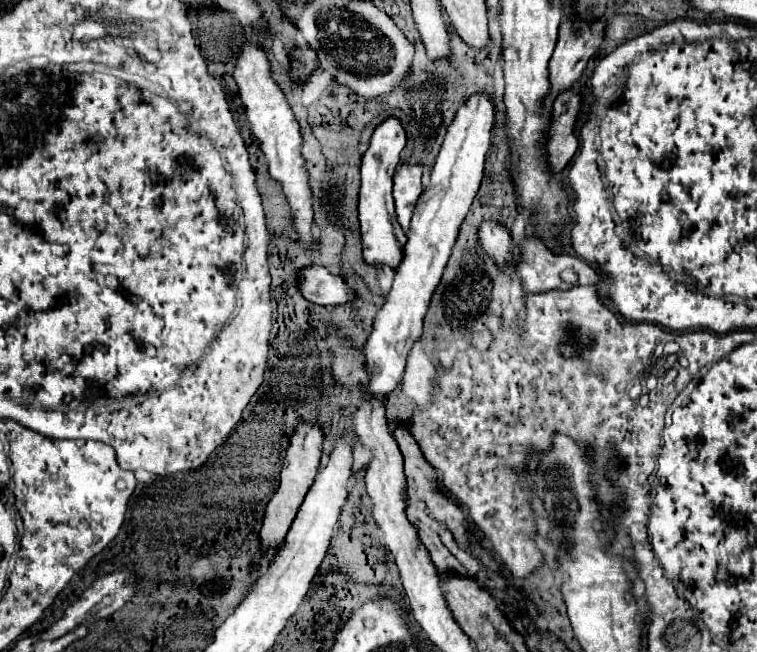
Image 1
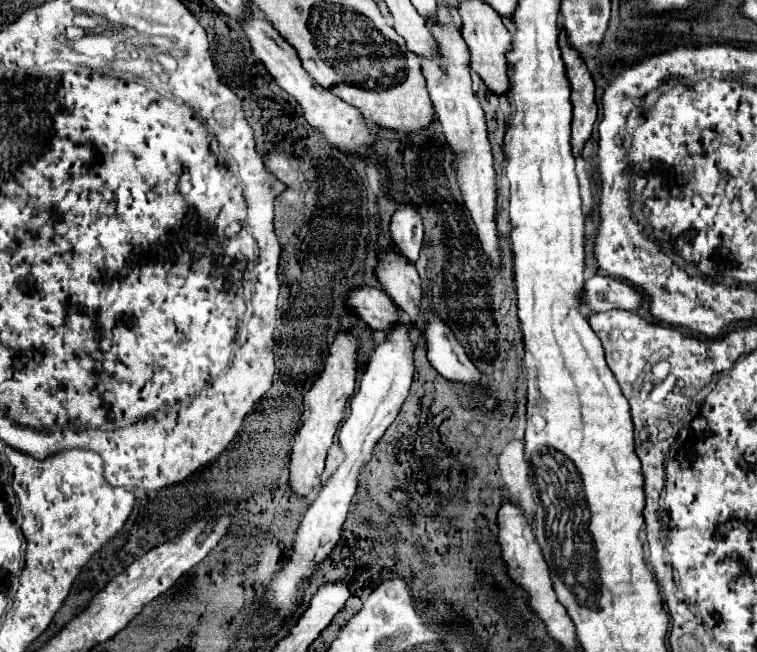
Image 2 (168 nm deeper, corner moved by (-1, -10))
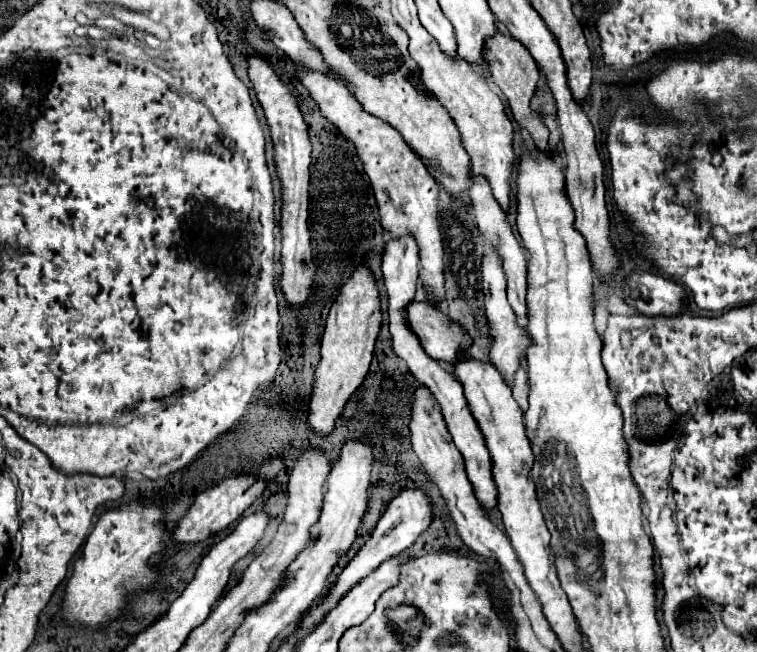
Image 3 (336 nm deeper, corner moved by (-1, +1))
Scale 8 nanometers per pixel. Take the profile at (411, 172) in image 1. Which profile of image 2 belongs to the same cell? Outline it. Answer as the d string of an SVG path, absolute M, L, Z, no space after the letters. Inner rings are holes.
M404 206L392 216L390 240L396 252L400 252L410 264L418 260L422 248L422 220L412 206Z

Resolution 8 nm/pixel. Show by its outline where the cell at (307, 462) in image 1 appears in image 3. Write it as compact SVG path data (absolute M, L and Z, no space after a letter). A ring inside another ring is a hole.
M358 265L350 279L344 283L336 301L332 303L320 341L322 357L314 373L314 389L308 401L308 425L316 435L326 437L334 431L344 405L362 385L372 361L372 349L380 331L380 323L382 313L374 277L366 265Z

